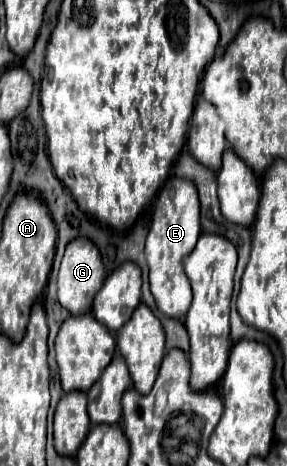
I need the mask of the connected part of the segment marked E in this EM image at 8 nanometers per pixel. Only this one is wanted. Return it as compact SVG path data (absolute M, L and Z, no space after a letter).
M171 176L157 194L153 222L151 222L147 244L145 244L145 258L149 266L151 292L153 292L159 312L171 318L179 318L179 320L185 318L191 298L193 298L191 282L183 270L183 258L189 256L197 244L197 238L201 234L199 218L201 218L199 216L199 192L195 190L195 184L183 178Z

